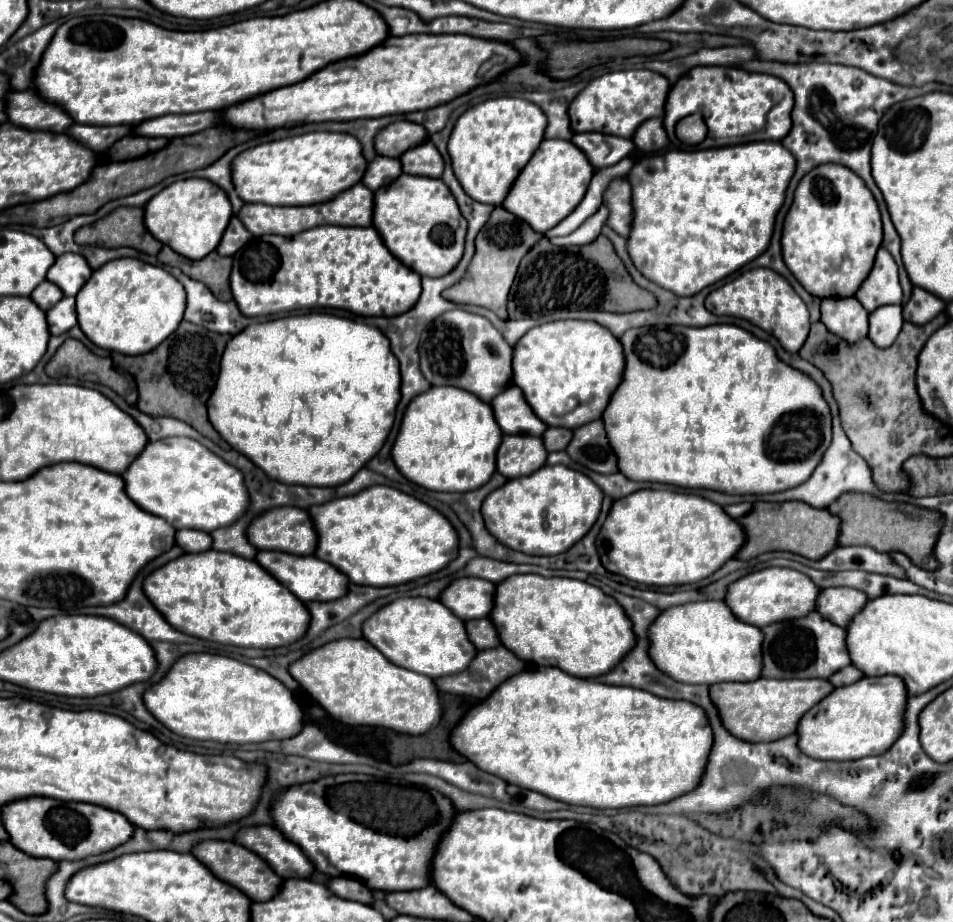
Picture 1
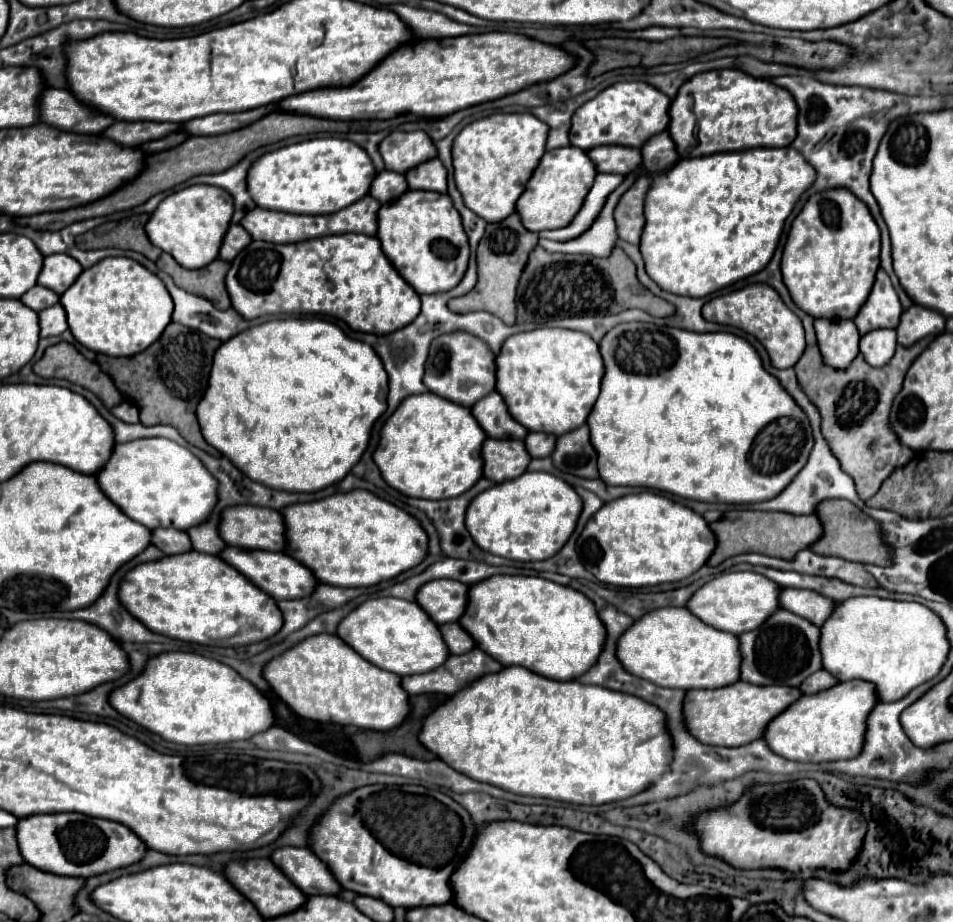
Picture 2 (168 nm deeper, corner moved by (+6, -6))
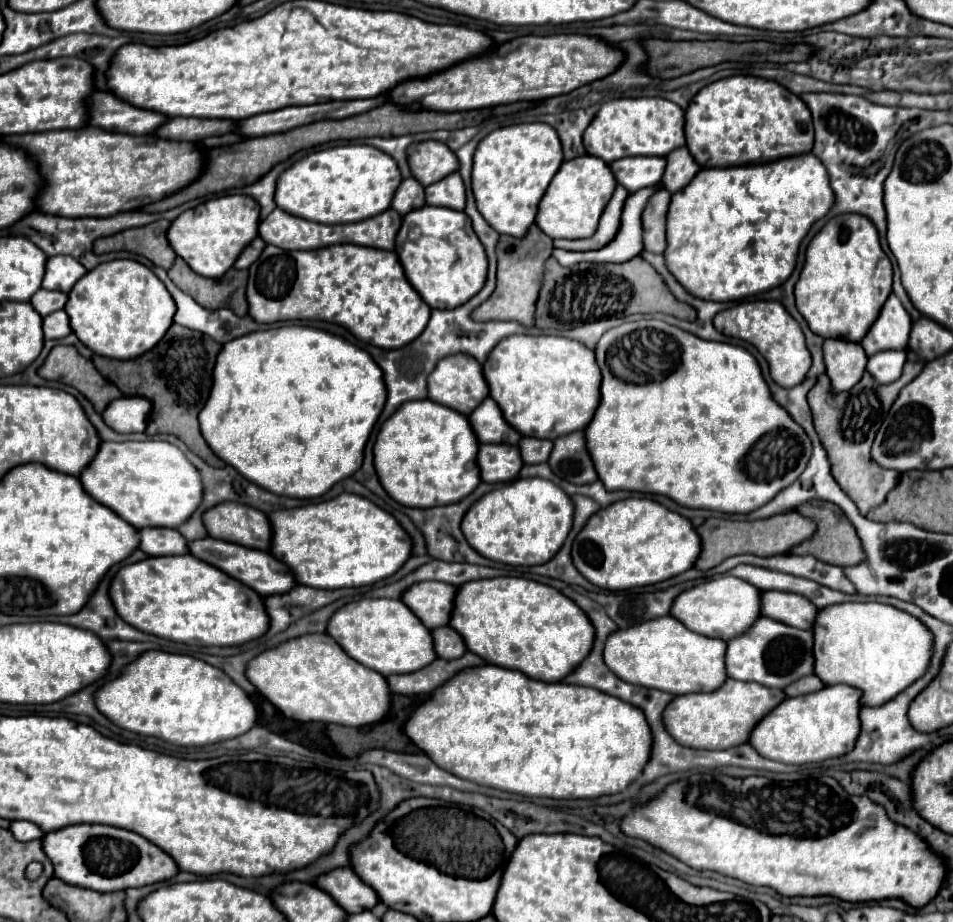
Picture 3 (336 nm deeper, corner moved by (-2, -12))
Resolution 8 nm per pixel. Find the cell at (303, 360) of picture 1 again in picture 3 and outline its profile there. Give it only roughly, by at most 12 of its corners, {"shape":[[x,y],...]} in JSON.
{"shape":[[308,326],[222,348],[200,412],[246,480],[318,498],[386,402],[372,356]]}

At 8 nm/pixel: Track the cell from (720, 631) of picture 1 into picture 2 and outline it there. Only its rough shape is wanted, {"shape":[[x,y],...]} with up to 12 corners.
{"shape":[[658,608],[616,656],[664,688],[738,680],[738,640]]}

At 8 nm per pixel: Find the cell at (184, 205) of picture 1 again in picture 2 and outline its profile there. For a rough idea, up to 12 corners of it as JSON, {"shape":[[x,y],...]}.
{"shape":[[218,186],[164,198],[148,238],[182,266],[204,268],[234,214]]}

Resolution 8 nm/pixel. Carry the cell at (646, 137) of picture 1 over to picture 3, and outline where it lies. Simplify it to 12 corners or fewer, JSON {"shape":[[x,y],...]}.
{"shape":[[686,146],[666,156],[662,186],[674,194],[700,166]]}

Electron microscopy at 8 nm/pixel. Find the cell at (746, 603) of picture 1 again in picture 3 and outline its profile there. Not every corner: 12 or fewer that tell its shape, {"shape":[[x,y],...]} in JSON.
{"shape":[[734,576],[682,592],[670,614],[732,640],[762,616],[762,592]]}

